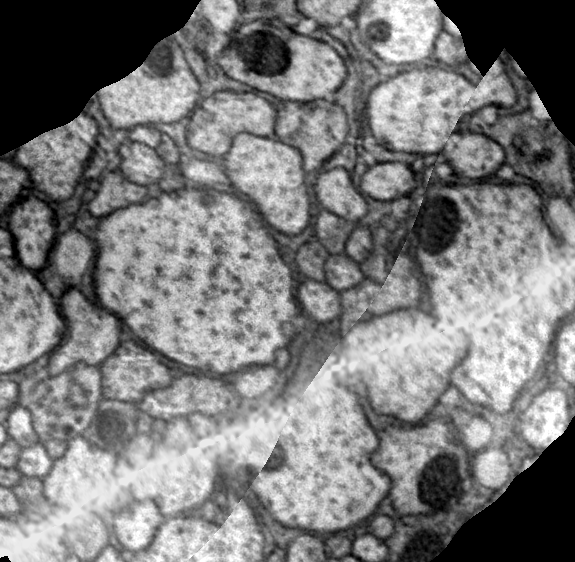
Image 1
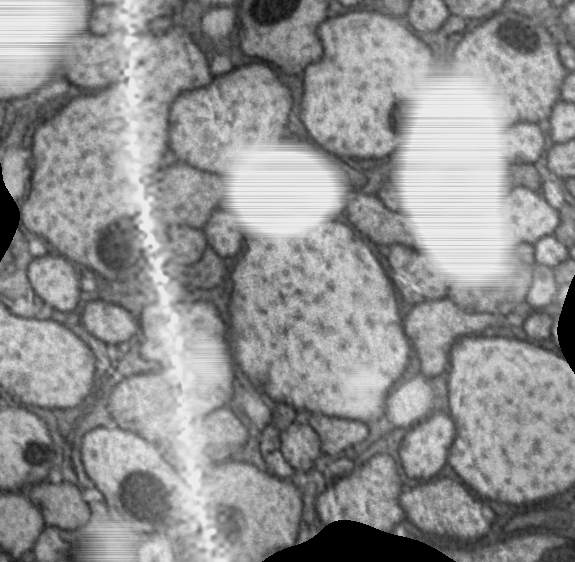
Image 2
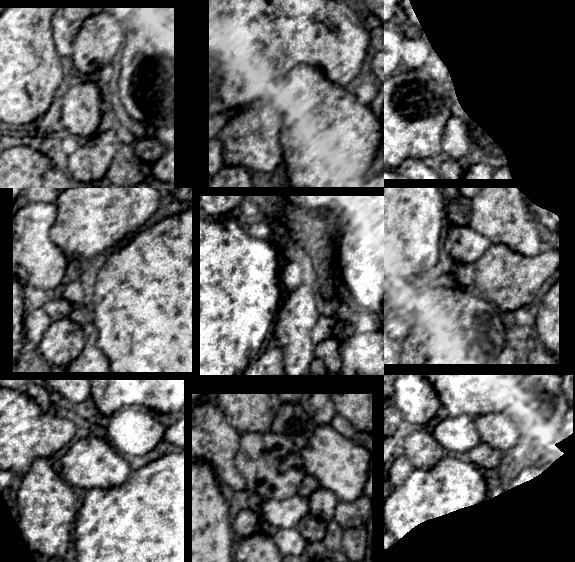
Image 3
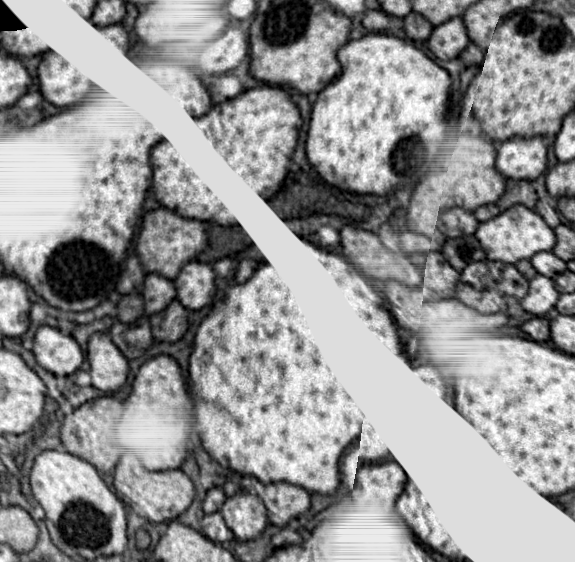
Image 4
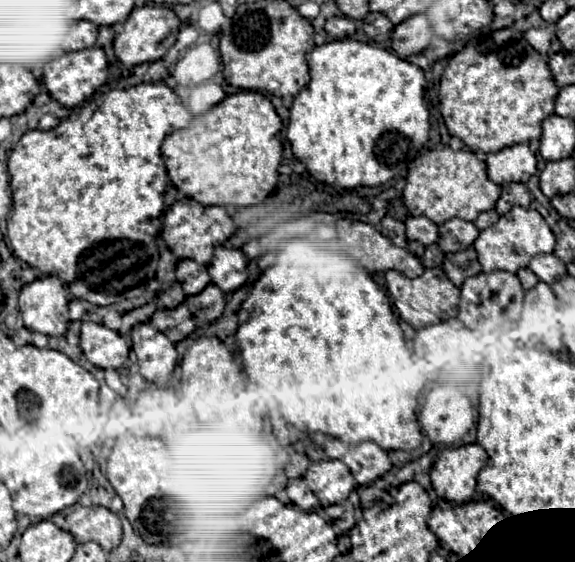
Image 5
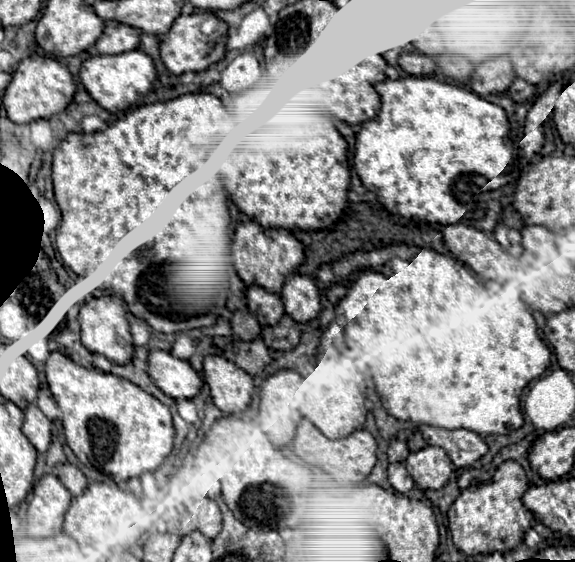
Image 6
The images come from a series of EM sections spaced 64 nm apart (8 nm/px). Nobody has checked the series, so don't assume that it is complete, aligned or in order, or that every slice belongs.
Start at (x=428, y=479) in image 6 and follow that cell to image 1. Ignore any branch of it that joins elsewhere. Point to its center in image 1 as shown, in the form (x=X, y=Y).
(x=144, y=167)

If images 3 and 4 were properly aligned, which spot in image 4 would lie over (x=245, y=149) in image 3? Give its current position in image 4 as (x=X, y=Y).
(x=170, y=252)

